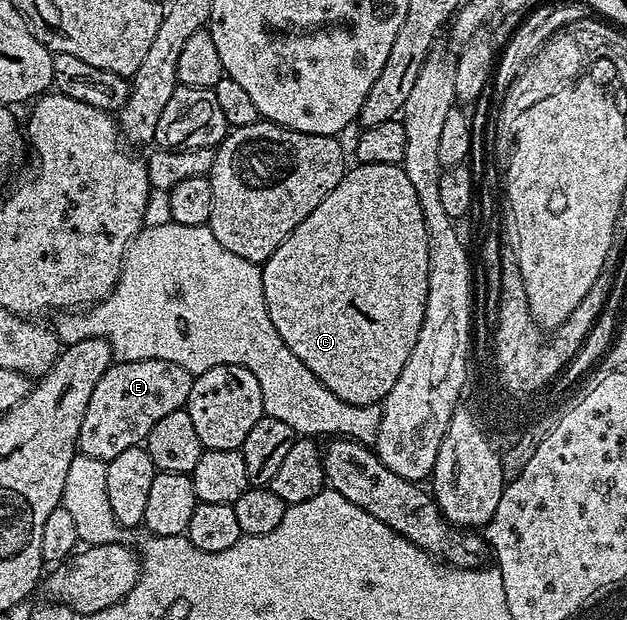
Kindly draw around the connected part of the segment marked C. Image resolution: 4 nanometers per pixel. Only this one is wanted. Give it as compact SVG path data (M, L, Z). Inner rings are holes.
M368 163L367 165L355 164L347 168L346 173L324 195L320 207L276 247L276 251L261 266L262 282L264 283L264 303L268 307L268 319L272 319L272 327L280 331L280 339L336 395L336 399L344 399L344 403L353 405L376 405L385 401L388 391L396 387L396 379L400 379L400 371L404 371L404 363L408 363L408 355L412 347L416 347L416 335L420 331L420 323L424 319L426 296L428 295L428 275L430 274L430 240L426 234L424 215L420 211L420 199L416 199L416 191L412 188L408 175L403 171L401 164L389 165L388 163Z

